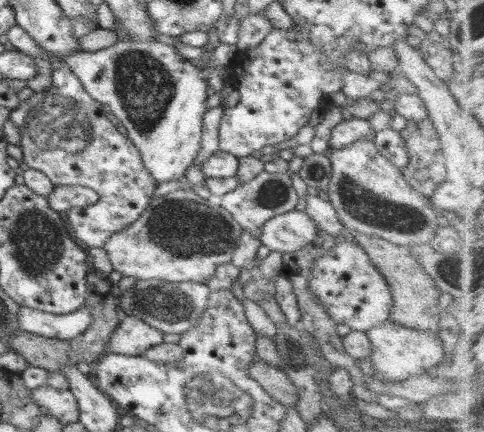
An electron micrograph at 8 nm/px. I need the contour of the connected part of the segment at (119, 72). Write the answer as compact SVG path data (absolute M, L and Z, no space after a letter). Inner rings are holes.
M117 40L110 48L95 52L78 52L66 55L63 59L68 68L78 77L83 89L96 102L111 108L111 112L125 128L129 141L141 154L143 166L155 178L157 185L181 180L185 170L193 164L200 150L202 140L203 116L206 112L207 78L198 68L190 64L172 46L159 41Z

